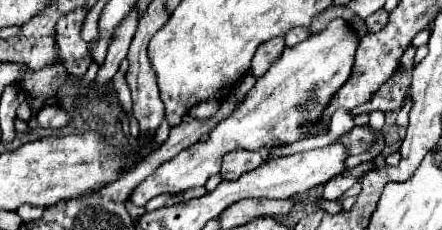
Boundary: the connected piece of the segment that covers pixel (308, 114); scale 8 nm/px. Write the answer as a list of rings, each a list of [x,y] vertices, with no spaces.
[[[343,18],[333,20],[323,32],[307,38],[305,42],[285,48],[281,60],[269,68],[265,76],[257,80],[253,90],[235,114],[221,120],[209,134],[207,142],[197,142],[185,152],[179,152],[173,160],[167,160],[147,176],[129,196],[135,206],[145,206],[159,194],[177,194],[193,186],[205,186],[205,182],[221,170],[221,160],[233,150],[261,150],[269,140],[297,142],[301,140],[301,124],[305,120],[317,120],[317,112],[325,108],[325,100],[345,84],[355,62],[355,50],[361,42],[359,32]]]

